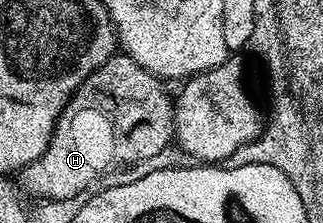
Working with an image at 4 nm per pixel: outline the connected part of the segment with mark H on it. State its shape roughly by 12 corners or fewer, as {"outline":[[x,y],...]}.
{"outline":[[131,56],[78,87],[20,173],[72,198],[174,140],[173,95]]}

